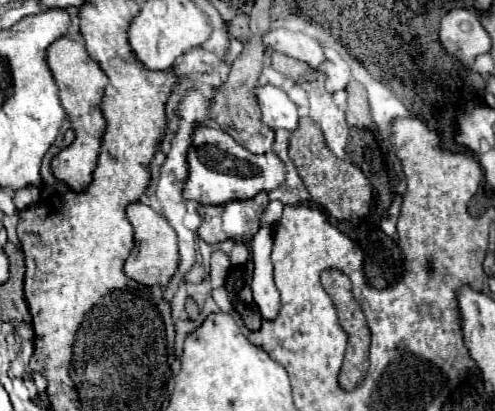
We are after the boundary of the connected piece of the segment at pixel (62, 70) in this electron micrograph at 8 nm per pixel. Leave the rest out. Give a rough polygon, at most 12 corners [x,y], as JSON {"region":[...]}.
{"region":[[81,41],[49,45],[47,65],[77,133],[51,169],[89,185],[105,119],[105,73]]}

